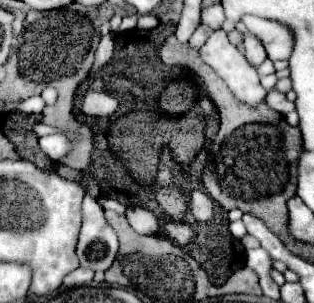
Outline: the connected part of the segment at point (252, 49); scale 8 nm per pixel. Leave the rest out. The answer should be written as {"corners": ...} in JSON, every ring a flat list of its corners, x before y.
{"corners":[[245,35,245,57,247,57,247,61,251,63,251,65,261,65,263,61,265,61,265,57,267,57,267,53,265,53,265,47,263,47,263,43,255,37,255,35]]}

